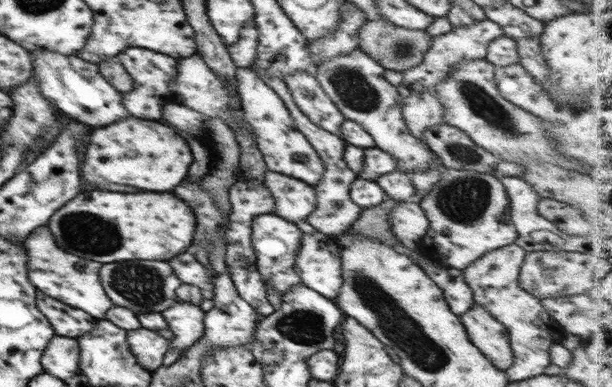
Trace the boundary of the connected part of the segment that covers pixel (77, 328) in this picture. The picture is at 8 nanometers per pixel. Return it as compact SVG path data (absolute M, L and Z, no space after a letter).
M36 294L36 304L38 304L38 310L50 318L52 328L60 336L68 336L68 338L84 336L92 330L97 321L91 314L84 314L84 310L70 308L55 298L48 298L46 294Z

